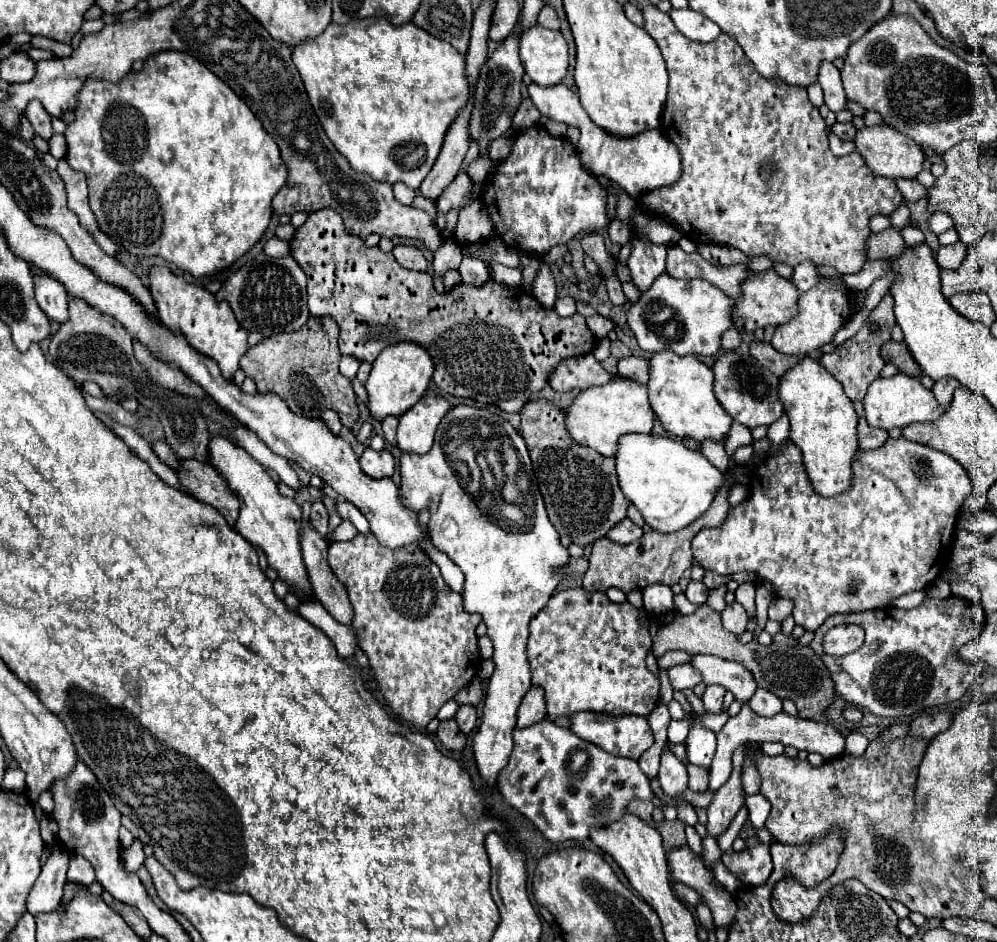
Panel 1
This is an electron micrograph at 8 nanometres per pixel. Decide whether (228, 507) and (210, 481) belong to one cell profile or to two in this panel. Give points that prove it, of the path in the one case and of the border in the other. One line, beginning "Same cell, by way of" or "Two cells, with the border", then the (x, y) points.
Same cell, by way of (230, 501)

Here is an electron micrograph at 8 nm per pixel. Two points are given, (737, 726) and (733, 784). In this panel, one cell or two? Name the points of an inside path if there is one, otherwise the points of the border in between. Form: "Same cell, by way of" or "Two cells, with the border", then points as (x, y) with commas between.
Two cells, with the border (713, 792), (718, 791), (728, 781), (732, 772), (734, 751), (740, 745), (745, 744)

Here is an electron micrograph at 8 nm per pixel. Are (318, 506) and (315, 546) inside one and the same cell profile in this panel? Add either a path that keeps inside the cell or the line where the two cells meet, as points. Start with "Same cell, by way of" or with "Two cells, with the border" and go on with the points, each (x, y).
Two cells, with the border (311, 502), (309, 526), (314, 531), (316, 531), (317, 534), (320, 534), (322, 537), (325, 537)

